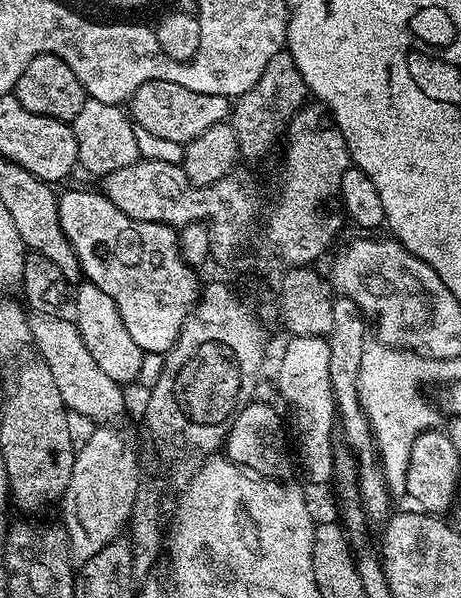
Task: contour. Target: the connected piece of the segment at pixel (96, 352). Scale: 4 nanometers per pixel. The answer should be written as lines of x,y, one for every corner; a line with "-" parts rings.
82,281
77,284
76,290
78,292
75,295
73,292
72,295
72,303
74,299
72,315
88,353
92,353
92,361
96,361
96,365
100,365
100,369
104,369
104,373
108,373
112,381
116,381
119,385
127,385
126,383
132,382
141,373
144,352
140,349
140,345
136,345
136,341
132,341
132,336
125,328
112,297
108,297
104,289
89,281

